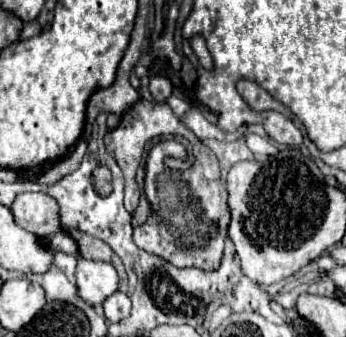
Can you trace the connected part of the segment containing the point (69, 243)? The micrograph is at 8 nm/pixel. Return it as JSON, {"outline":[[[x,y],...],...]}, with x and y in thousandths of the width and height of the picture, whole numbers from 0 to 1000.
{"outline":[[[171,685],[165,697],[153,697],[153,703],[147,703],[147,739],[211,751],[211,745],[223,745],[223,721],[217,721],[217,709],[211,709],[199,691]]]}

